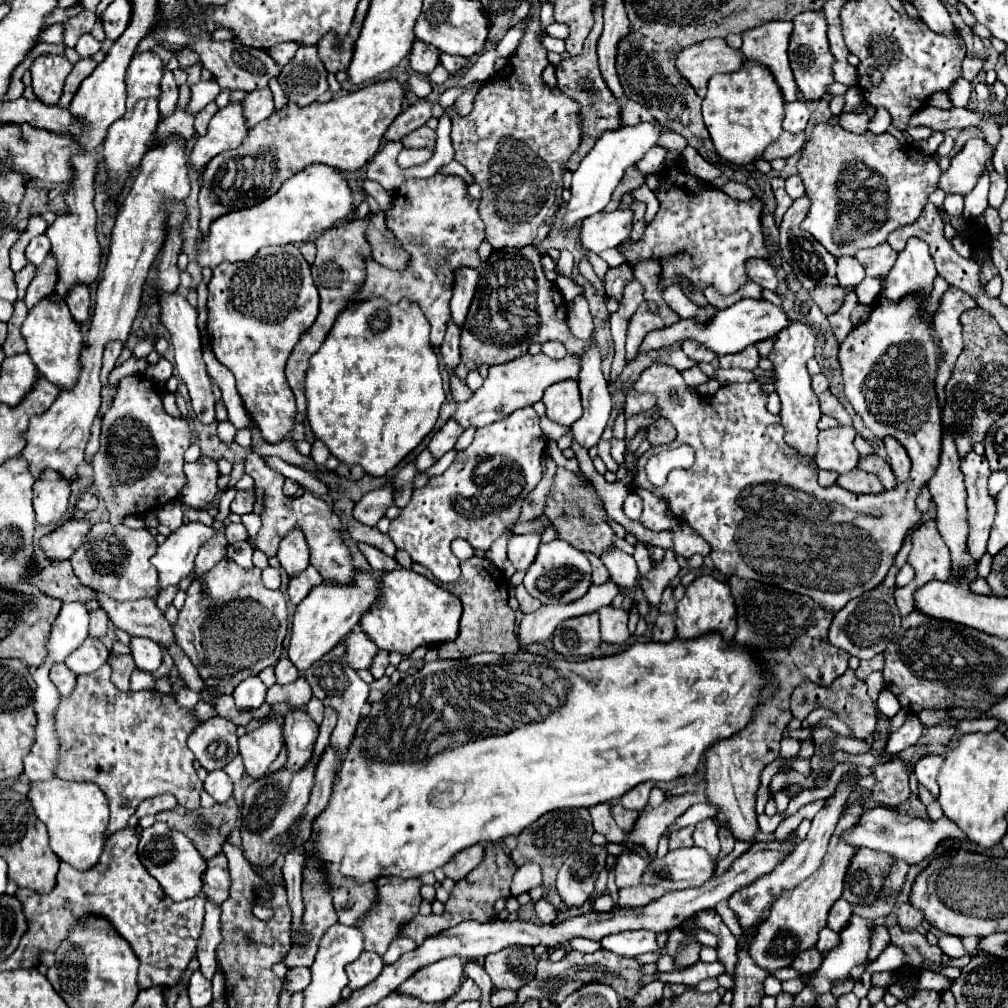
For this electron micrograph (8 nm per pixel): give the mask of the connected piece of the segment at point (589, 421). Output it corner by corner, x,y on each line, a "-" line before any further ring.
591,334
591,344
587,346
587,350
581,354
581,374
579,374
579,390
581,390
581,398
583,398
583,416
573,422
573,436
577,440
579,446
583,446
585,450
593,448
605,426
607,426
607,420
609,420
609,414
611,414
611,396
609,396
609,388
607,388
607,380
601,372
601,348
595,340
595,336

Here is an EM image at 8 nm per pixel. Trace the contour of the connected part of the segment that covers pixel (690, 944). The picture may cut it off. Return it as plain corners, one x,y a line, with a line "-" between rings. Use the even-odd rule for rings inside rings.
687,918
685,924
679,926
679,930
685,934
685,938
681,940
681,944
677,948
673,970
681,970
681,968
687,968
687,966
699,962
699,952
701,952
701,944
693,936
693,932
697,930
697,926
693,926
693,918

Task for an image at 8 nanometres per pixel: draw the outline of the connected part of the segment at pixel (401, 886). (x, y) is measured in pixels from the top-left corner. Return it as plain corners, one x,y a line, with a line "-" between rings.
389,876
389,878
379,878
375,882
377,892
381,894
381,902
377,904
377,910
369,910
369,914
365,914
365,918
361,918
361,922
357,922
357,928
365,934
365,950
371,950
379,956
385,954
385,950
389,948
391,940
395,940
399,934
397,930
401,930
401,926
405,922
411,922
413,916
419,912
419,904
421,904
421,880
413,878
413,880
401,880
397,876

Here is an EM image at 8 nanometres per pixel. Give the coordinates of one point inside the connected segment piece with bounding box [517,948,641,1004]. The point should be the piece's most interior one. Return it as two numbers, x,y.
555,980

